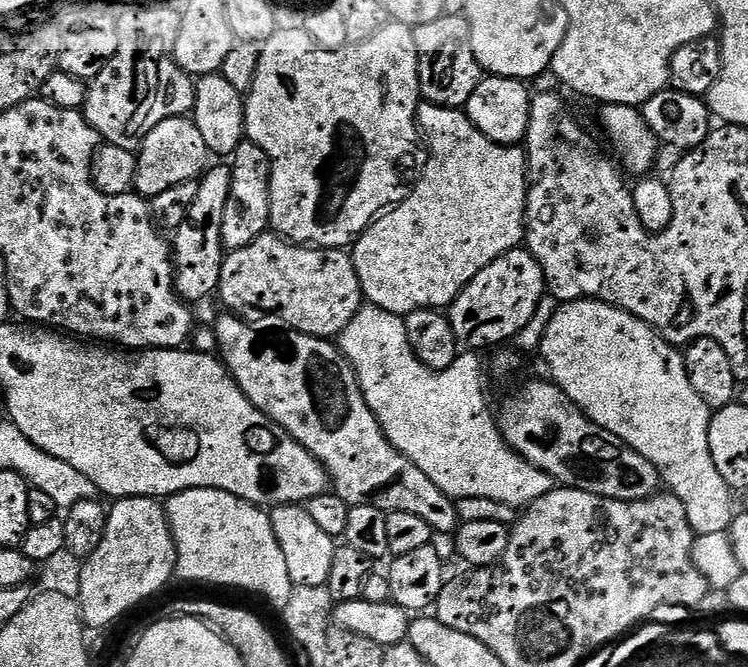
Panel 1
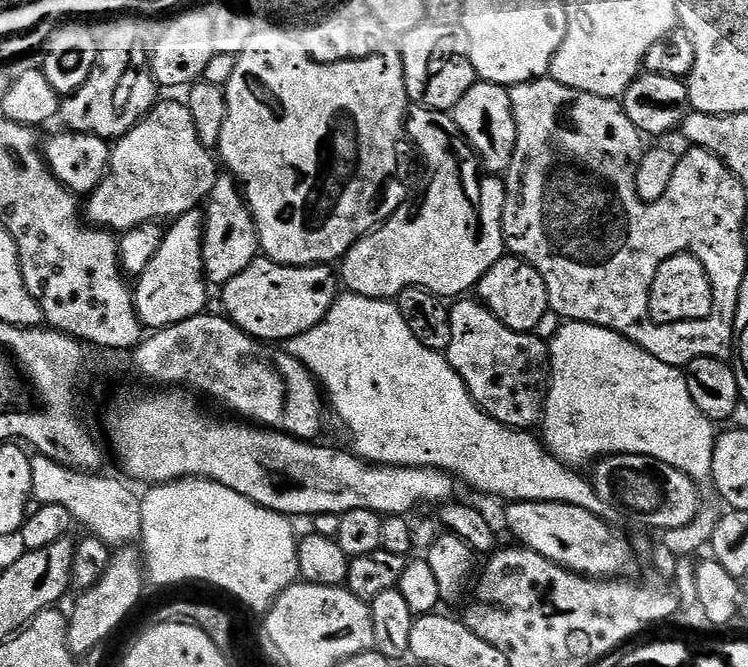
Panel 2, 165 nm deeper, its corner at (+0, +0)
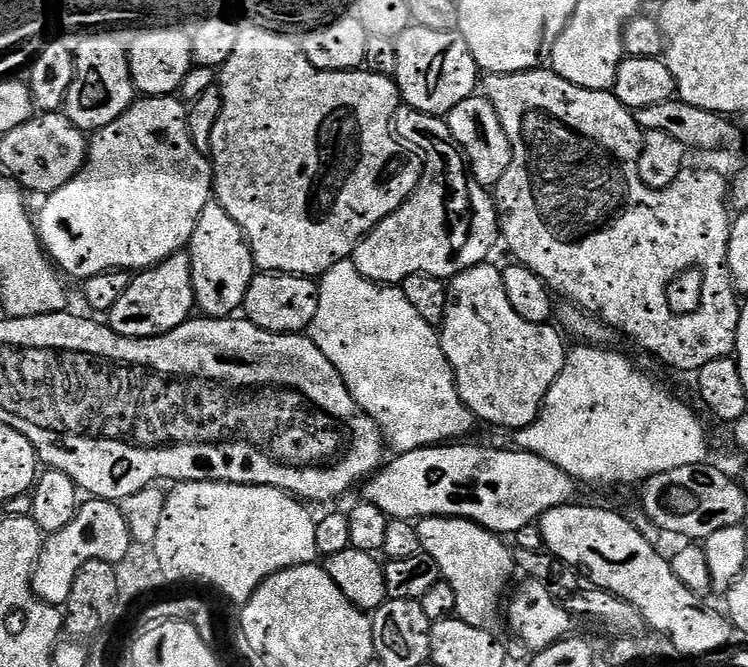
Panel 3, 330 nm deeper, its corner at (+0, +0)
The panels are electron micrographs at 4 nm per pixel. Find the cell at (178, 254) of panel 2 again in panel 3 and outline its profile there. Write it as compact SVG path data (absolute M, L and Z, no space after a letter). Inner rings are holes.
M187 251L176 252L153 268L145 268L133 275L130 286L106 314L106 323L128 340L161 336L185 324L196 308L192 271Z

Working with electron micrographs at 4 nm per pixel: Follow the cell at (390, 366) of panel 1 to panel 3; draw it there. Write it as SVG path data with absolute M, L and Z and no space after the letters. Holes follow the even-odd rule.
M350 258L330 266L330 270L326 270L323 276L319 277L318 283L320 285L318 314L314 314L312 324L306 330L307 335L311 336L313 342L318 346L318 350L322 350L322 354L326 354L326 358L330 358L330 362L334 366L334 370L338 370L342 382L346 382L346 390L350 390L354 402L358 402L361 410L380 427L380 435L384 437L385 445L391 451L393 448L393 453L399 454L419 448L435 448L441 444L460 442L471 437L468 435L471 434L472 427L477 427L478 421L458 394L456 375L453 374L452 367L449 366L446 354L440 345L439 331L430 322L426 322L426 318L422 318L418 314L418 310L414 310L414 306L410 306L410 301L406 299L404 291L396 286L385 286L376 284L373 280L365 280L362 274L358 274L356 264Z

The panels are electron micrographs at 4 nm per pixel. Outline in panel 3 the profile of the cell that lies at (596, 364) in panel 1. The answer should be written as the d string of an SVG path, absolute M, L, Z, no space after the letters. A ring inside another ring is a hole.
M576 346L573 352L571 349L564 357L562 374L558 374L554 386L550 386L550 390L546 394L544 405L540 408L538 418L530 426L521 428L515 433L515 447L522 452L538 454L538 458L546 458L546 462L558 466L558 470L562 470L567 476L572 477L573 480L579 482L581 485L601 484L604 488L612 488L615 484L634 483L633 485L635 485L637 482L647 480L648 477L654 474L678 470L682 466L694 466L695 464L705 463L709 459L707 457L708 440L704 437L704 428L700 425L699 418L682 401L675 400L666 389L659 388L646 373L639 372L622 353L611 352L612 350L608 346Z

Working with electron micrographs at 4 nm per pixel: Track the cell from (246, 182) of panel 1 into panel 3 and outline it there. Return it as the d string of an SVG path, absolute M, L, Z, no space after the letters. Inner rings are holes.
M209 202L198 214L198 226L194 226L194 234L186 249L190 258L192 285L196 308L205 317L214 320L227 320L235 317L244 307L246 290L250 290L250 282L258 274L252 257L252 248L244 238L243 230L226 214L221 204Z

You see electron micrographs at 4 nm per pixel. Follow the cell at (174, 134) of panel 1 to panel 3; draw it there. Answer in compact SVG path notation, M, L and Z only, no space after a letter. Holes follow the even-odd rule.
M175 95L140 98L131 104L117 120L110 122L110 126L100 129L91 137L88 145L88 156L84 160L80 173L74 178L70 178L70 182L66 182L66 186L47 193L45 200L48 201L41 206L40 216L38 212L40 242L44 245L45 252L48 253L57 269L65 277L73 276L77 282L86 281L91 276L97 276L103 272L127 270L136 274L145 268L153 268L155 264L161 264L176 252L183 252L187 249L190 238L194 234L194 226L198 226L198 214L202 214L202 210L213 199L213 196L212 165L209 157L205 153L199 152L190 138L188 108L185 101Z

